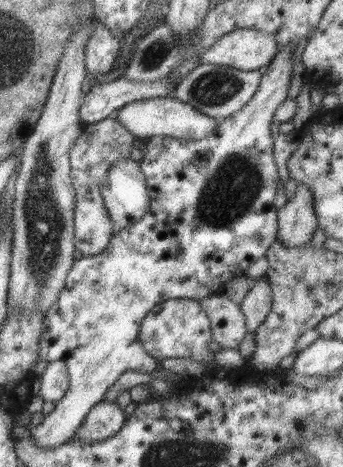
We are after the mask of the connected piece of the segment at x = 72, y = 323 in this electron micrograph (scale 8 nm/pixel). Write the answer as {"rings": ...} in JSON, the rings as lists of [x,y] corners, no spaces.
{"rings":[[[289,45],[279,46],[278,51],[267,65],[266,72],[261,75],[259,84],[257,85],[256,91],[252,94],[251,99],[238,111],[232,113],[232,115],[219,119],[215,125],[215,130],[208,132],[207,136],[201,137],[200,139],[182,139],[168,136],[152,136],[145,139],[146,150],[143,153],[142,159],[139,161],[139,166],[142,175],[145,177],[146,186],[148,186],[148,195],[150,197],[147,214],[127,229],[123,228],[116,231],[114,235],[112,235],[112,238],[110,238],[110,241],[108,241],[108,247],[106,247],[102,253],[92,256],[82,256],[81,259],[76,259],[76,261],[72,263],[70,270],[68,270],[64,287],[60,290],[56,303],[51,305],[44,313],[44,319],[42,319],[42,328],[44,328],[44,331],[40,333],[37,359],[48,362],[58,360],[64,362],[67,365],[69,382],[68,389],[66,389],[64,395],[58,401],[55,401],[55,406],[52,411],[44,416],[43,420],[36,426],[31,427],[28,425],[31,440],[37,446],[49,448],[70,441],[74,431],[82,425],[85,415],[91,410],[93,405],[96,405],[103,399],[106,389],[118,379],[121,373],[129,373],[131,371],[150,373],[157,367],[158,360],[150,357],[150,355],[143,351],[138,341],[140,323],[146,316],[146,312],[152,309],[152,306],[172,298],[199,300],[203,297],[208,297],[210,294],[222,293],[227,281],[230,281],[233,277],[243,275],[246,268],[257,259],[263,258],[266,250],[272,246],[272,241],[275,240],[278,231],[277,210],[274,208],[272,202],[274,197],[276,197],[276,188],[279,179],[276,173],[276,165],[272,162],[273,138],[271,138],[270,135],[272,135],[271,128],[275,109],[280,105],[280,102],[284,101],[287,97],[286,90],[288,89],[288,82],[291,78],[293,49],[294,47],[289,47]]]}

